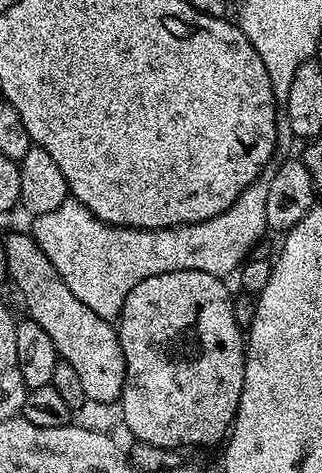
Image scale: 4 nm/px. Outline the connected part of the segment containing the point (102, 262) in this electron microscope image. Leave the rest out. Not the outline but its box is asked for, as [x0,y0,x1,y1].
[32,112,295,320]

